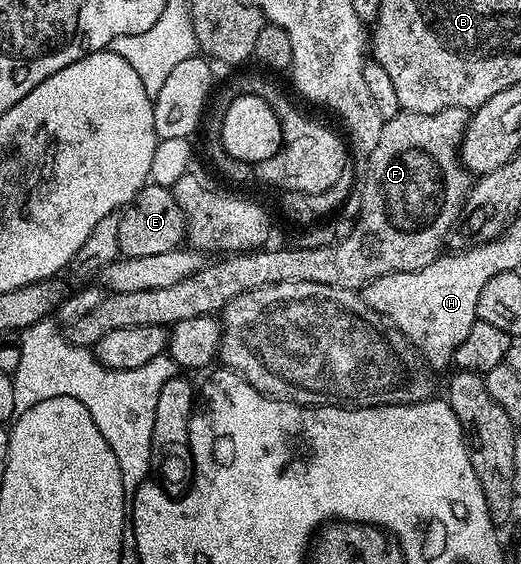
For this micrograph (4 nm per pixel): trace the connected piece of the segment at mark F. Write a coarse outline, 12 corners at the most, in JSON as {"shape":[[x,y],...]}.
{"shape":[[400,110],[334,247],[222,258],[106,294],[65,338],[216,316],[257,287],[357,291],[423,269],[459,223],[470,112]]}

